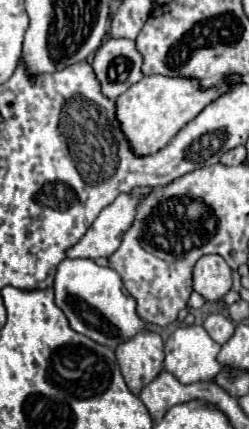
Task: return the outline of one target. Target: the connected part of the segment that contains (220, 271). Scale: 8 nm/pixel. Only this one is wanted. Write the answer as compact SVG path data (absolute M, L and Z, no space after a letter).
M206 254L194 264L192 280L198 294L210 302L216 302L232 288L232 270L218 254Z

